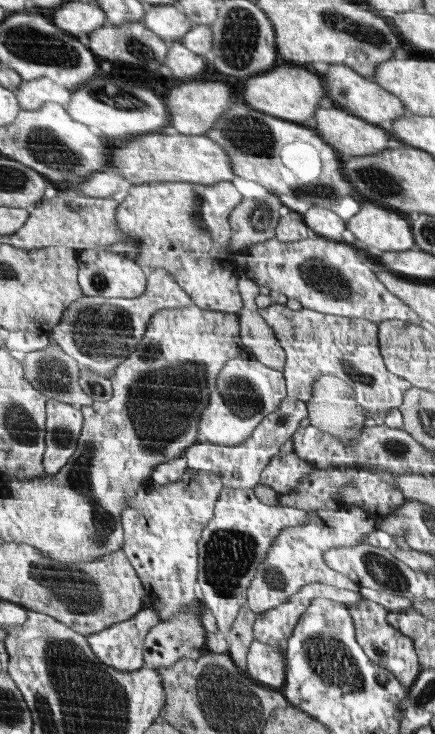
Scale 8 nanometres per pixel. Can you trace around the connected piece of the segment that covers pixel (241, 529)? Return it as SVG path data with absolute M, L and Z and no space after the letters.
M224 488L213 520L199 540L201 600L217 618L219 630L231 632L234 622L248 601L248 590L258 567L266 560L269 547L283 529L303 525L309 512L285 506L270 506L259 500L253 489Z

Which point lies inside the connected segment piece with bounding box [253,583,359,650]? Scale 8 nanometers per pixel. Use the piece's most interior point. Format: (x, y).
(275, 627)

